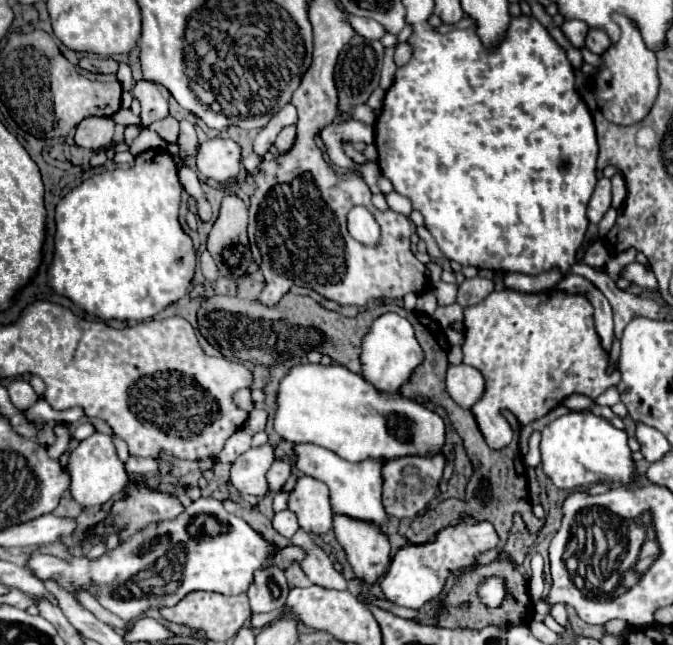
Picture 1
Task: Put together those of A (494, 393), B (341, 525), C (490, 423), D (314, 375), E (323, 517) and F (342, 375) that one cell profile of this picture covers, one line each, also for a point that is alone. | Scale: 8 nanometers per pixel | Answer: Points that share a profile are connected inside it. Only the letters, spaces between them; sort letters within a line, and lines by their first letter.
A C
B
D F
E

